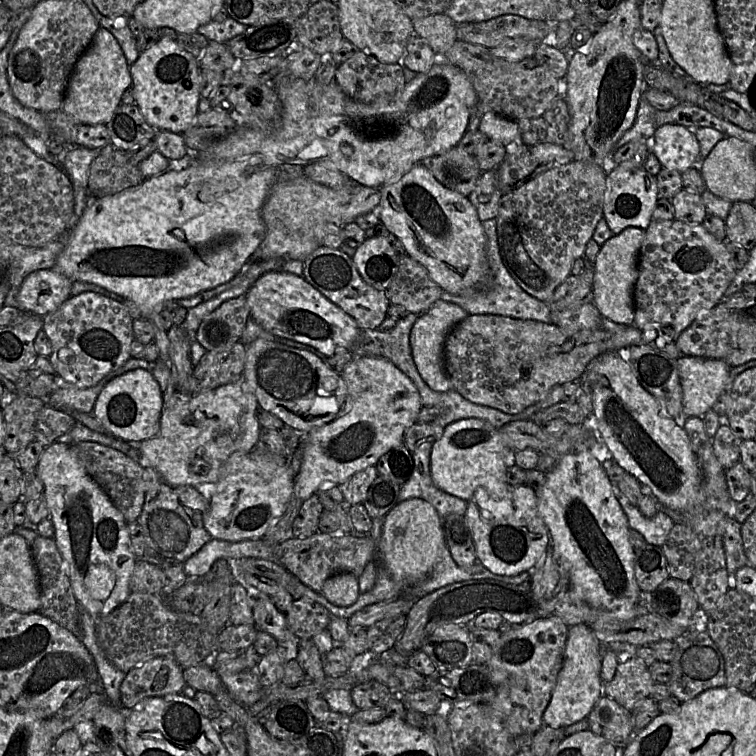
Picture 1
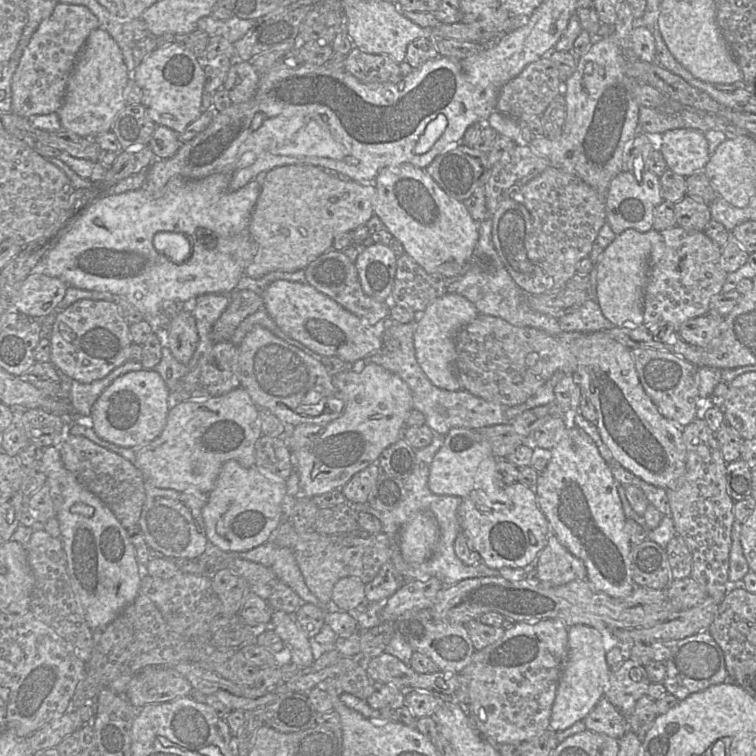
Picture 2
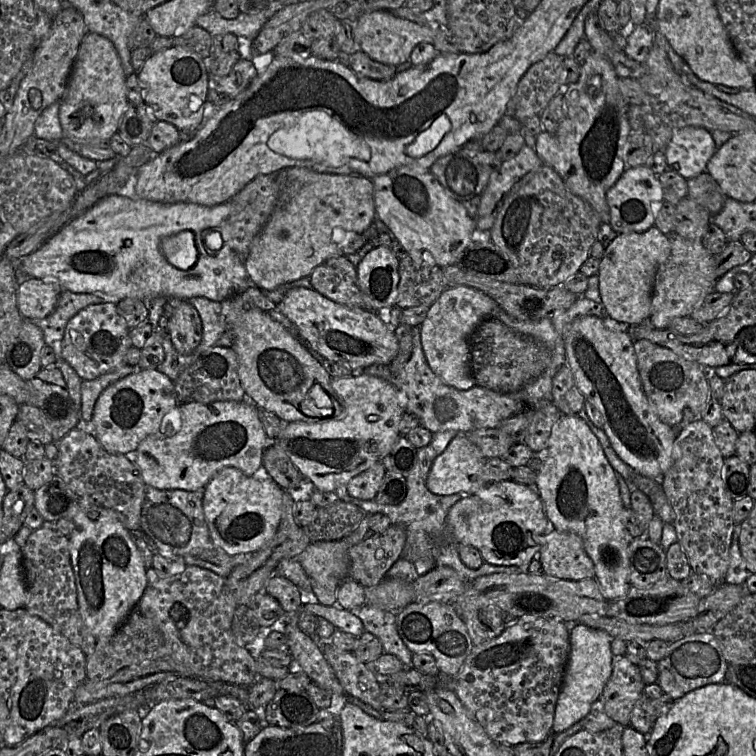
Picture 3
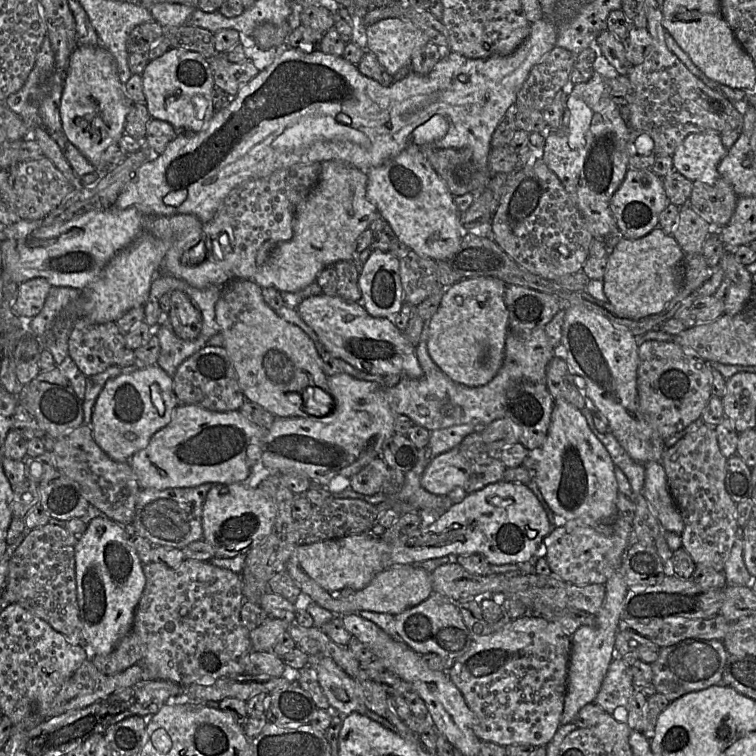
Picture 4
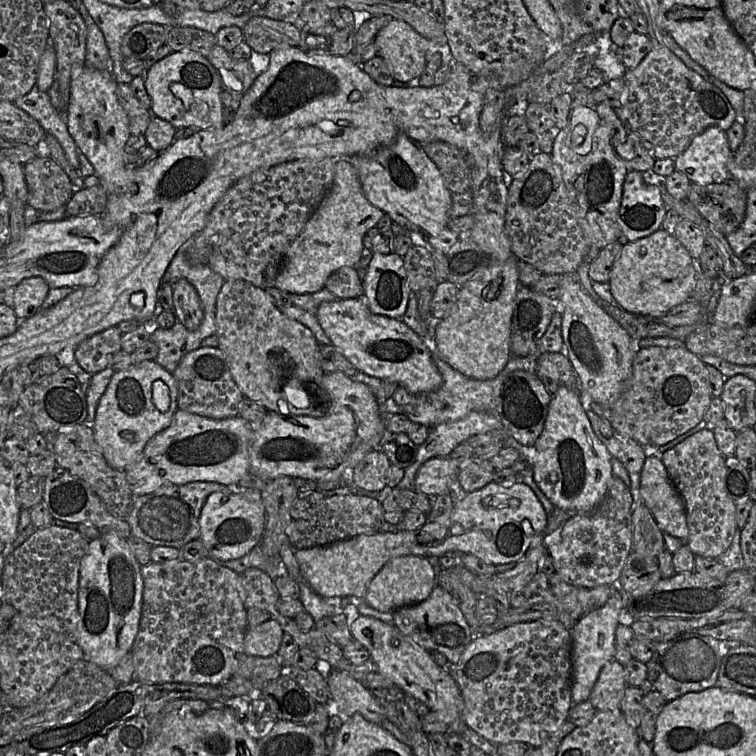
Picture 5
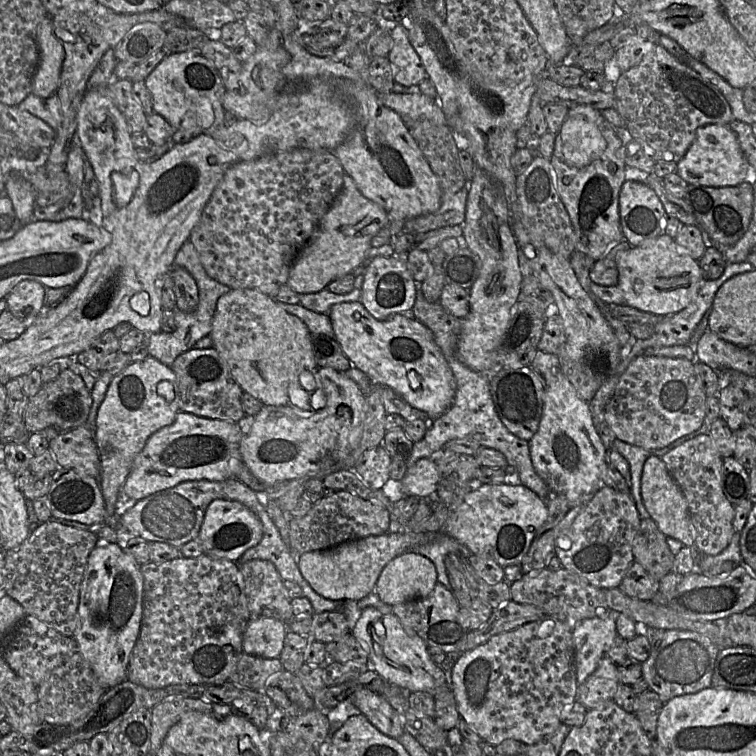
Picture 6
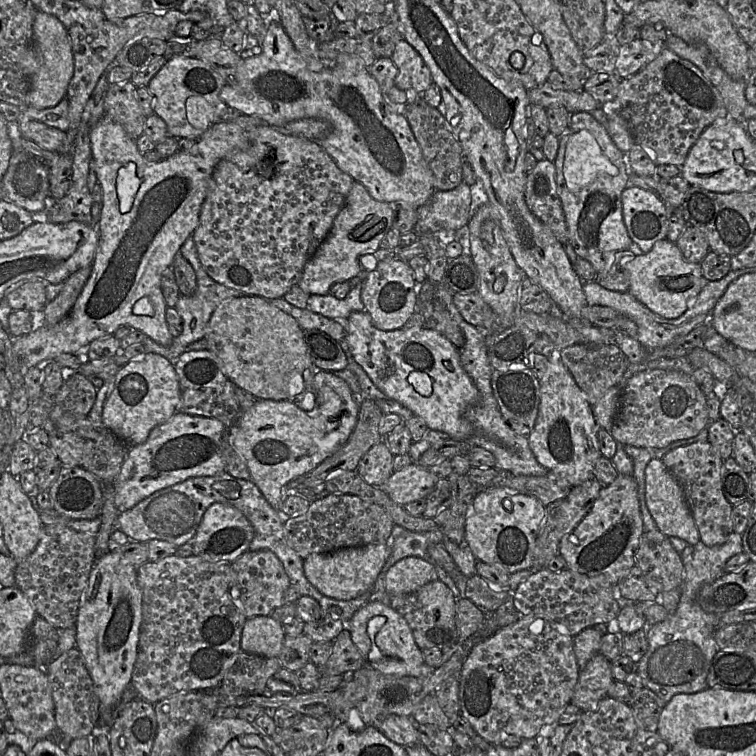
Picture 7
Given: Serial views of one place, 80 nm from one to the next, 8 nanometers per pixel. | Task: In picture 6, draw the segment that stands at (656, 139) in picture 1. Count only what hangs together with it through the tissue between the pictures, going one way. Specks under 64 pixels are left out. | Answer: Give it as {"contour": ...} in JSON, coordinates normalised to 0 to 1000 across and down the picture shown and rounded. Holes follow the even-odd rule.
{"contour":[[[937,164],[923,169],[903,209],[896,214],[897,229],[910,243],[959,247],[992,238],[992,217],[985,209],[974,176],[964,165]]]}

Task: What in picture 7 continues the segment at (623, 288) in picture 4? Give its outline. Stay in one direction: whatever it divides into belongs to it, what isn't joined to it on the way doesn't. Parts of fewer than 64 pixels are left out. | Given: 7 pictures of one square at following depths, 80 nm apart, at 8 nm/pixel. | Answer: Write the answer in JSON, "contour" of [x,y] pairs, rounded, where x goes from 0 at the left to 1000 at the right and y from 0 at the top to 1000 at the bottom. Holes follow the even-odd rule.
{"contour":[[[882,315],[872,317],[862,329],[832,344],[821,343],[821,351],[832,360],[831,386],[862,413],[878,421],[897,421],[909,411],[925,390],[933,373],[926,348],[909,345],[897,325]]]}

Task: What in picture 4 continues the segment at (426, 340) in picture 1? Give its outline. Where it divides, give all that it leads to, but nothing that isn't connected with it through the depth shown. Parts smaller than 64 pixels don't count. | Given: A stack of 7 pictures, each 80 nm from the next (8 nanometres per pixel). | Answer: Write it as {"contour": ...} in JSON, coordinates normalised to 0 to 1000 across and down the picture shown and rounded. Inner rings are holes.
{"contour":[[[651,366],[611,369],[591,381],[578,413],[567,425],[566,467],[573,479],[601,505],[618,512],[647,507],[664,485],[672,435],[672,413],[667,399],[669,376]]]}

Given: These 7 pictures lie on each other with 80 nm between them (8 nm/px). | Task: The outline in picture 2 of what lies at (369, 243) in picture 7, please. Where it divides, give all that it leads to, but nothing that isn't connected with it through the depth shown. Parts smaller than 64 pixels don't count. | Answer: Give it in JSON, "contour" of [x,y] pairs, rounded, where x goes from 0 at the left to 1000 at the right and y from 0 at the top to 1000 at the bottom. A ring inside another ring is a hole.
{"contour":[[[377,218],[354,226],[333,282],[329,307],[339,325],[324,364],[341,369],[362,360],[402,357],[414,344],[440,329],[446,310],[480,299],[495,284],[497,249],[478,243],[434,224]]]}

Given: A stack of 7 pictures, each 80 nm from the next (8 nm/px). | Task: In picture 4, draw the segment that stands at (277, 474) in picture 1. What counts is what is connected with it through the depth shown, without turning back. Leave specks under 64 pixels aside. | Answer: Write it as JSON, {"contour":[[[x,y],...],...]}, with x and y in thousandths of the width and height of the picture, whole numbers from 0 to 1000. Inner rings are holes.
{"contour":[[[324,639],[283,640],[269,667],[269,713],[280,722],[287,738],[327,734],[358,702],[364,684],[362,665],[344,646]]]}

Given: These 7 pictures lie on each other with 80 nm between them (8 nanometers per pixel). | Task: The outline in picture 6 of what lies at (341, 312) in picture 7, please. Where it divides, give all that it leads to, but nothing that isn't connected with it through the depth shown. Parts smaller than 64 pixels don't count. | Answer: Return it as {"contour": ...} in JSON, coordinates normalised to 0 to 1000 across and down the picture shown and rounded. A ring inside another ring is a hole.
{"contour":[[[481,362],[470,368],[468,381],[460,389],[443,389],[433,381],[417,388],[397,390],[397,403],[407,410],[425,415],[434,415],[438,406],[452,399],[478,398],[478,382],[481,374]]]}

